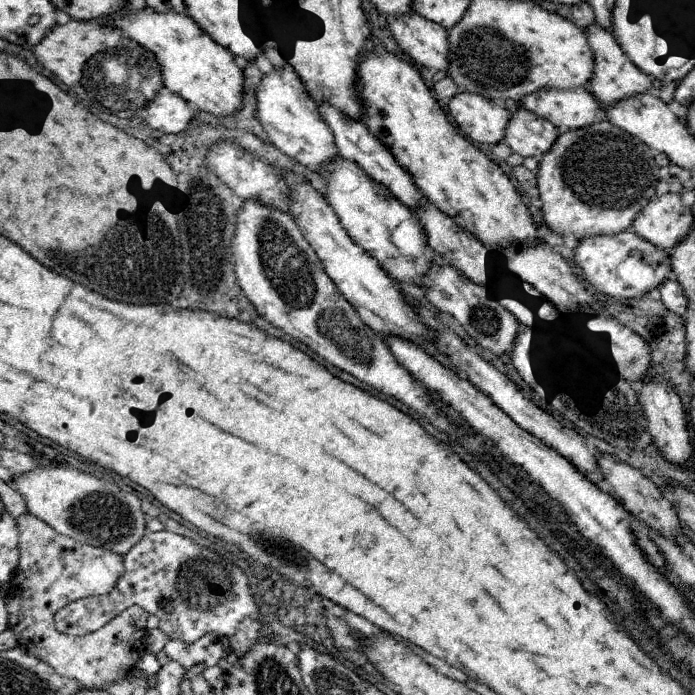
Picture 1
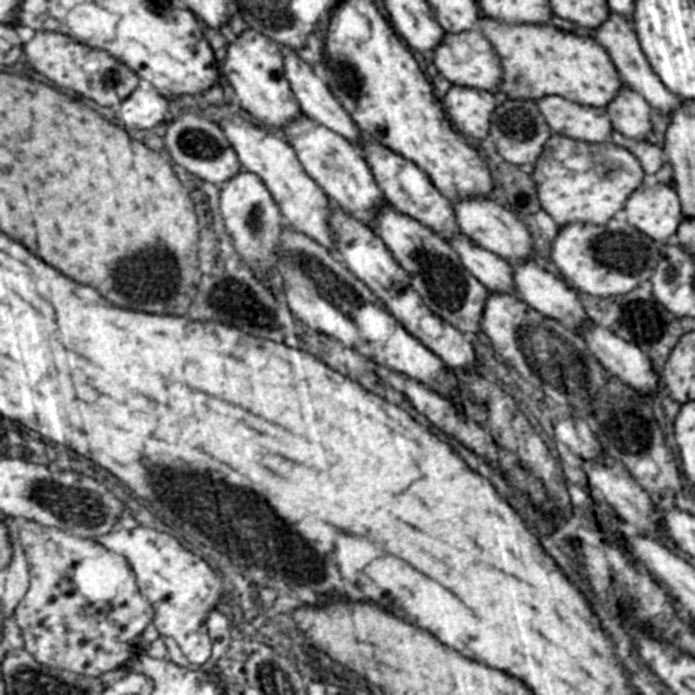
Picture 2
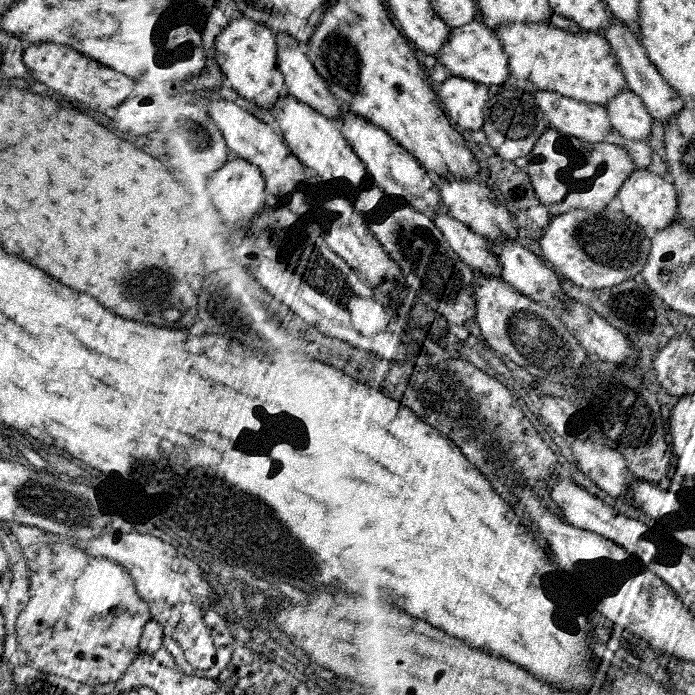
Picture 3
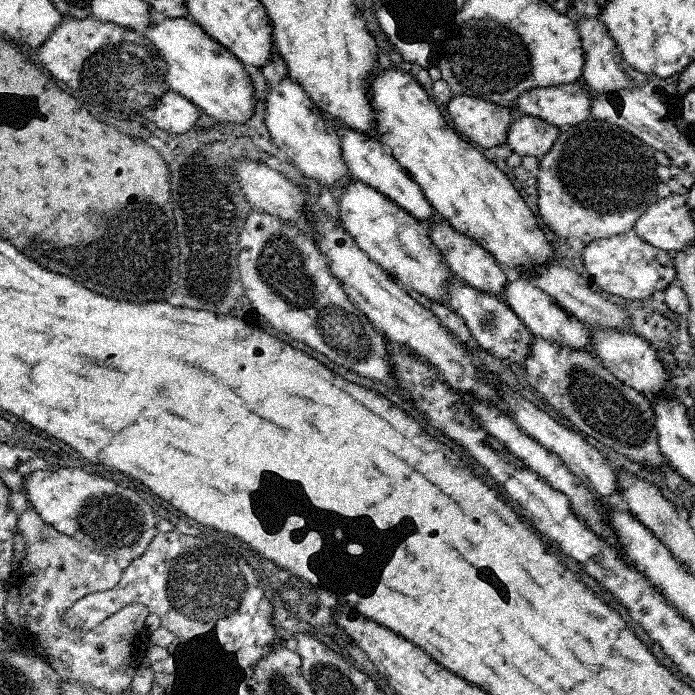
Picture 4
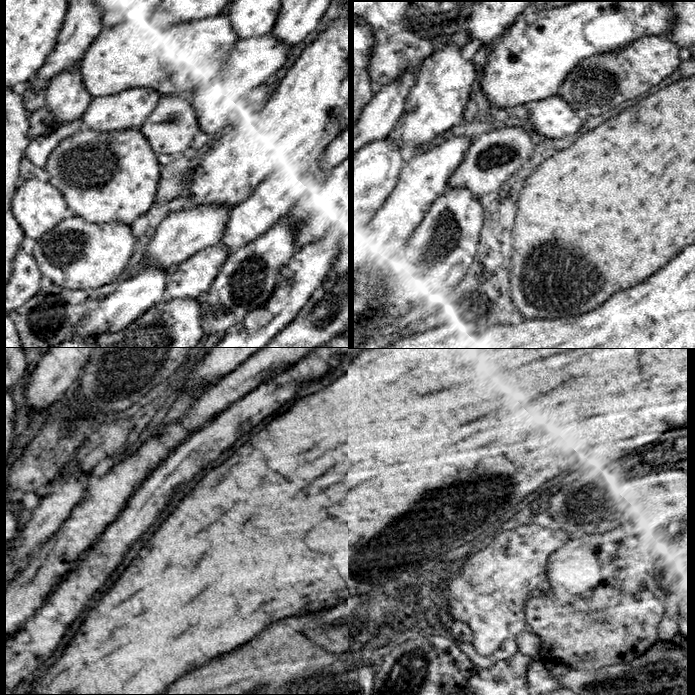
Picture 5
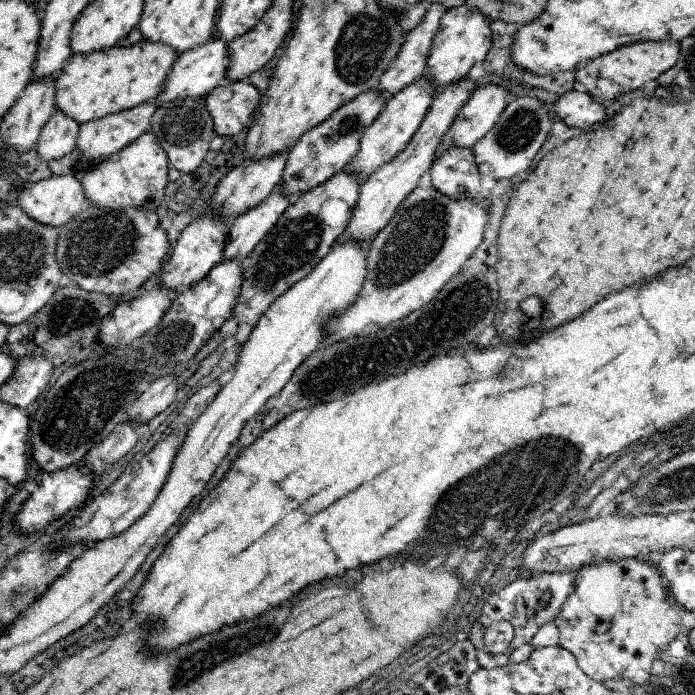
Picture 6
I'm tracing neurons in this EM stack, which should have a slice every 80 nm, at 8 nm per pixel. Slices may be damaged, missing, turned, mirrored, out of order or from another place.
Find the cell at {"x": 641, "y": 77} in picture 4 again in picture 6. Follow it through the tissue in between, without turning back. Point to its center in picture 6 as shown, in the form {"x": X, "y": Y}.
{"x": 58, "y": 138}

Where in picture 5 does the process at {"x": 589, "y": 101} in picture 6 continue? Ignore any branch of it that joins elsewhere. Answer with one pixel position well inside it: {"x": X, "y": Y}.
{"x": 552, "y": 118}

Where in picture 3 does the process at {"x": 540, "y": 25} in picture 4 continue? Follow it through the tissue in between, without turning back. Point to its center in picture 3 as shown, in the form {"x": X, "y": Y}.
{"x": 582, "y": 67}

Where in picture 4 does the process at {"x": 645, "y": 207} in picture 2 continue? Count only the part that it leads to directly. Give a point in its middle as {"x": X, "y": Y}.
{"x": 667, "y": 225}

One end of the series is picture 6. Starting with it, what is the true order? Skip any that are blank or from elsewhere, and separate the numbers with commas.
6, 3, 2, 5, 1, 4

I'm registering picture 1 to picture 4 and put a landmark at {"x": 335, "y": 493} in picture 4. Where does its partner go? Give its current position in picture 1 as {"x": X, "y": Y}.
{"x": 335, "y": 493}

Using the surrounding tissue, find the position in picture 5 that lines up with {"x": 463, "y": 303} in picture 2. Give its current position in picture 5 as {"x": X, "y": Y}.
{"x": 230, "y": 296}

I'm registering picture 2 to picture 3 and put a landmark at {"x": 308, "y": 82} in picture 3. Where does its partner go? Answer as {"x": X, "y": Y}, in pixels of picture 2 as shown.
{"x": 311, "y": 89}

